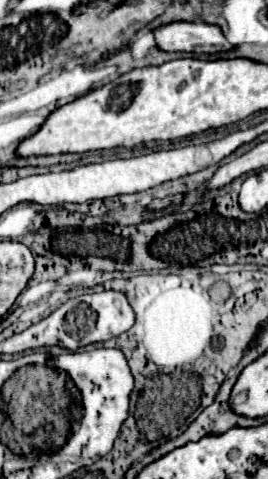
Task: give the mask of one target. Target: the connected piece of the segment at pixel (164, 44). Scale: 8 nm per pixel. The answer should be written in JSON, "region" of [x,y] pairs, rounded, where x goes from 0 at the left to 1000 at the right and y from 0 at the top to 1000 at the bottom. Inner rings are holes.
{"region":[[[634,46],[567,63],[575,88],[612,109],[724,109],[799,113],[858,104],[866,92],[836,79],[813,54],[731,46]]]}

